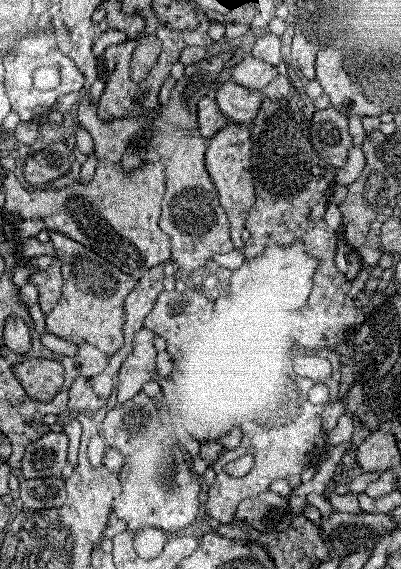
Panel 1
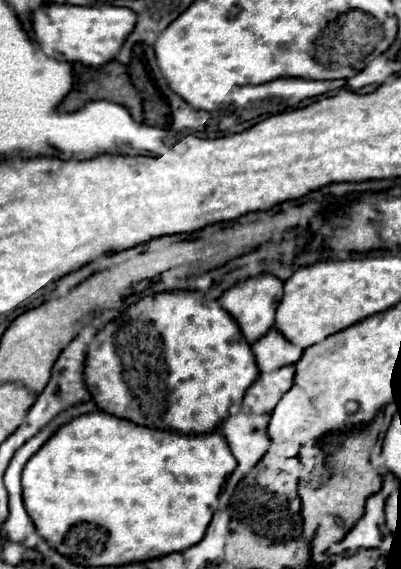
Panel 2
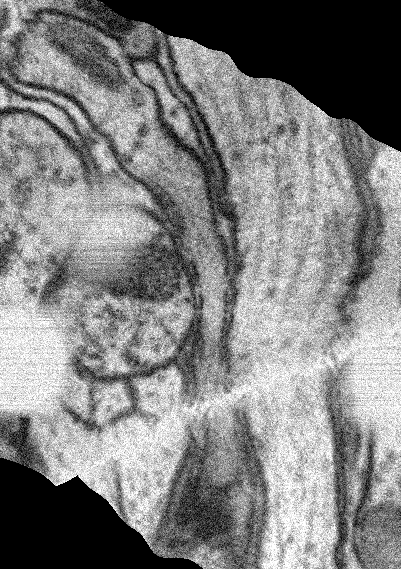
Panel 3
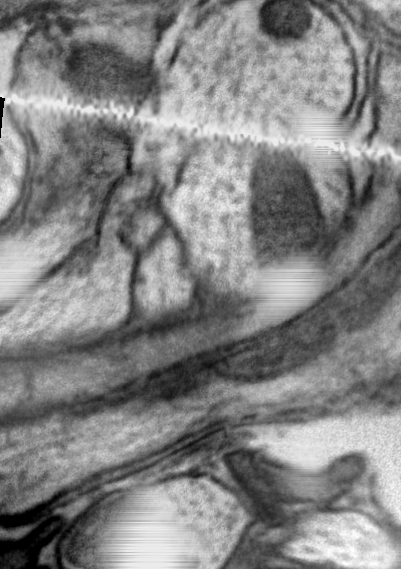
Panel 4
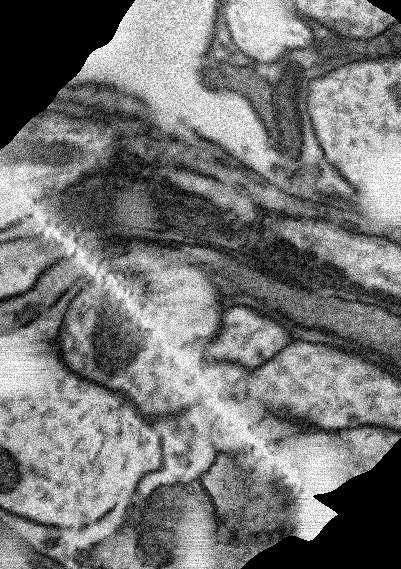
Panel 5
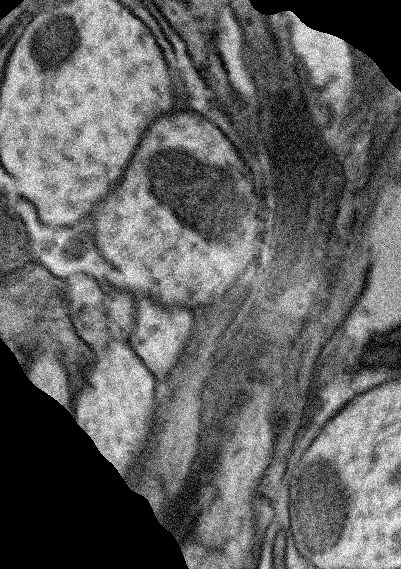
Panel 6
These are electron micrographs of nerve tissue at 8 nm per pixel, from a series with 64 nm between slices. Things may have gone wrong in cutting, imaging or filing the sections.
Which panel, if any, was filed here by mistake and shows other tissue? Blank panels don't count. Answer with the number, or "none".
1

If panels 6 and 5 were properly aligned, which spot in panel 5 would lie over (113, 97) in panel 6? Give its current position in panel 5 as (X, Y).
(51, 409)

